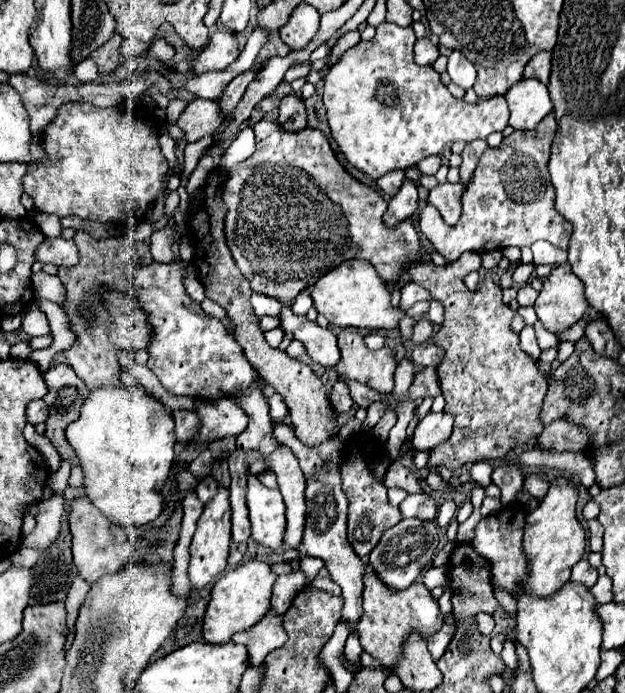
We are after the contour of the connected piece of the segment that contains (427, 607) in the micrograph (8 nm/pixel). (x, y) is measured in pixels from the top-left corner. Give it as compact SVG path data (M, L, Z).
M367 565L363 585L363 615L357 623L357 633L361 639L361 647L371 653L381 665L393 665L395 659L399 659L401 645L407 633L419 631L427 637L443 625L443 615L439 611L437 599L423 583L415 581L407 591L393 591L389 585L377 579L377 573L371 569L371 565Z

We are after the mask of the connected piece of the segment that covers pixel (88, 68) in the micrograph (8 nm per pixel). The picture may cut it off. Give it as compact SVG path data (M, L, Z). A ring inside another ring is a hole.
M85 59L85 61L81 61L81 63L75 67L75 77L77 77L77 81L81 81L81 83L85 83L85 81L95 81L97 75L99 75L99 71L97 71L97 65L95 65L93 59Z

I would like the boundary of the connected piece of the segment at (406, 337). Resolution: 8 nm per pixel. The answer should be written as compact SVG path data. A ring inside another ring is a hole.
M405 315L405 317L401 319L401 323L399 323L399 331L401 331L401 339L403 339L403 343L411 341L415 323L417 323L417 319L415 319L415 317L409 317L409 315Z

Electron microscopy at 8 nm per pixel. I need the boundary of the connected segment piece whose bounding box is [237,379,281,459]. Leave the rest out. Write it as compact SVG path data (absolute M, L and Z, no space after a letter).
M257 379L253 387L243 391L237 399L237 405L249 415L247 429L237 437L237 447L243 451L259 451L261 459L269 457L273 451L279 449L279 441L273 437L273 425L269 417L269 405L263 397L263 383Z

